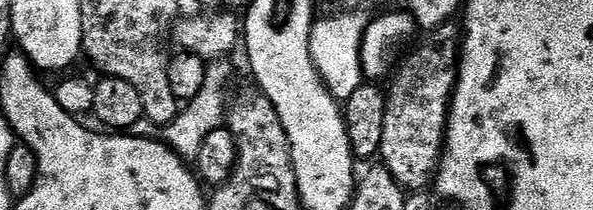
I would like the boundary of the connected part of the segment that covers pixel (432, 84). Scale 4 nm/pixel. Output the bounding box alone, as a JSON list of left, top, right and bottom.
[379,22,463,190]

